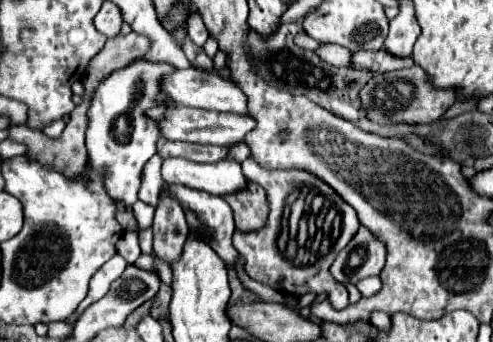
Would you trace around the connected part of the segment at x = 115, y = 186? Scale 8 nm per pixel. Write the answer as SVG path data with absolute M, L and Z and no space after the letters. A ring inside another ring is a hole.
M134 62L134 66L128 66L126 70L120 70L118 74L110 74L110 78L102 80L102 86L98 86L94 94L94 102L88 110L90 126L86 132L86 148L88 148L88 164L92 170L104 172L104 188L106 194L124 204L134 204L138 200L138 188L140 188L140 176L144 170L144 164L156 154L156 140L158 126L154 126L154 120L144 116L144 110L156 106L156 94L158 90L158 78L162 74L170 74L170 66L150 66L150 62ZM124 116L128 122L128 134L116 134L116 120Z

